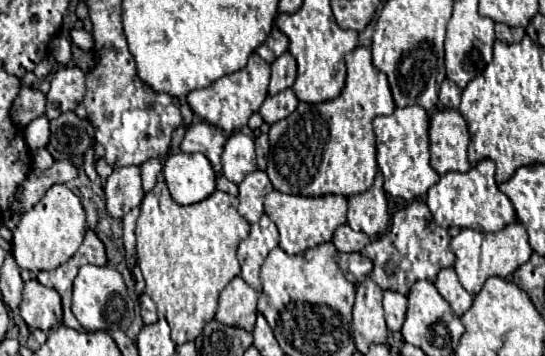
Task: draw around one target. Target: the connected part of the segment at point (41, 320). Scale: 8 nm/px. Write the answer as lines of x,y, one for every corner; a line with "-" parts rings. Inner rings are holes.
36,279
24,283
20,313
30,331
52,329
62,317
62,303
58,291
52,287
44,287

